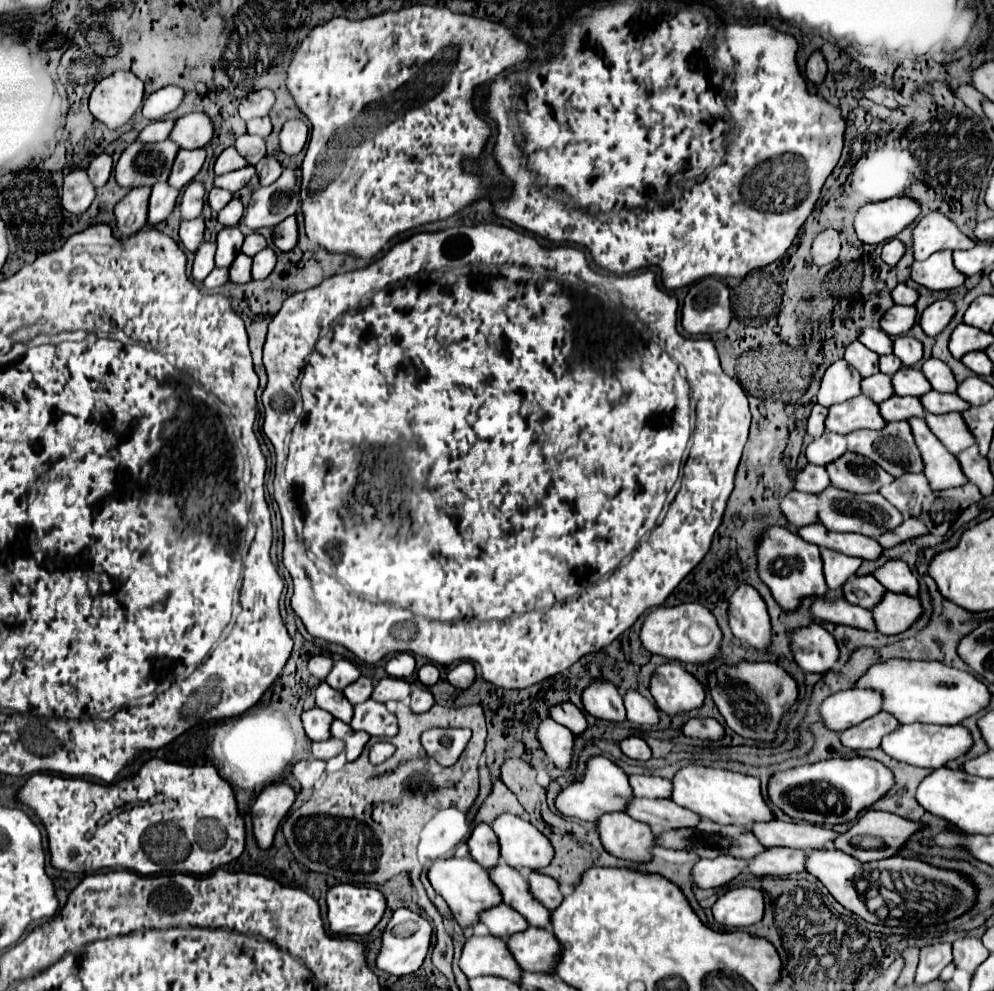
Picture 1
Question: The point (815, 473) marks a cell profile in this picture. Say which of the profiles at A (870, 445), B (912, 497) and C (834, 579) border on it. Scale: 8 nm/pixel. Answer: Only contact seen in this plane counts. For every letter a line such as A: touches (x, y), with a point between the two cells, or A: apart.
A: apart
B: apart
C: apart

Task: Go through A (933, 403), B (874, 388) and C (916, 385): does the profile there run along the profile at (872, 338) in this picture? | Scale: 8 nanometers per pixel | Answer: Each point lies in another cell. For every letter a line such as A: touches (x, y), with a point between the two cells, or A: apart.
A: apart
B: apart
C: apart

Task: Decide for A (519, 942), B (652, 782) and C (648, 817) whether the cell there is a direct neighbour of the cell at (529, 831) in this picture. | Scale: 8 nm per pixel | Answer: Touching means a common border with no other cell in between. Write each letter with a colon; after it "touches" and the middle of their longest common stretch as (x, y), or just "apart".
A: apart
B: apart
C: apart

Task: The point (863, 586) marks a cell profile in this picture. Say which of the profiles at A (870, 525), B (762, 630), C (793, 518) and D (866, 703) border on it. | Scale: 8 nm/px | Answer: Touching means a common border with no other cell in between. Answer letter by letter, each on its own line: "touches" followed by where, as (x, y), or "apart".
A: apart
B: apart
C: apart
D: apart

